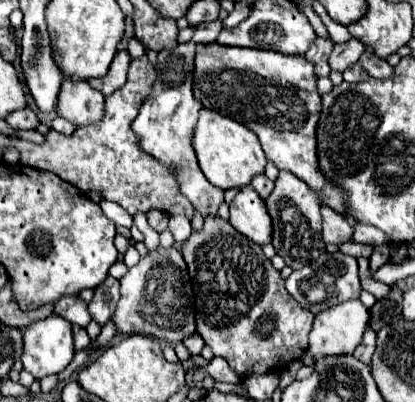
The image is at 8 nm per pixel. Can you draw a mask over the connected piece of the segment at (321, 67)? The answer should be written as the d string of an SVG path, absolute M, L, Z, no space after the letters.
M320 38L312 44L312 48L306 52L308 60L312 60L314 64L314 76L316 78L322 78L322 76L328 76L330 74L330 66L328 66L328 56L332 52L332 46L334 42L326 40L326 38Z

